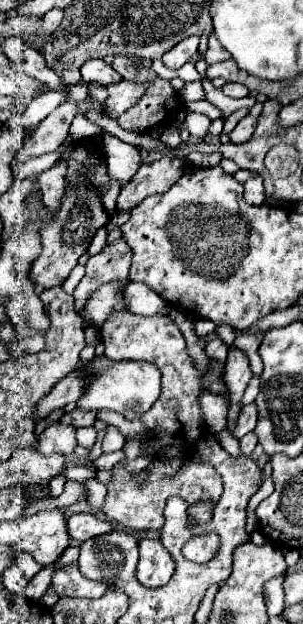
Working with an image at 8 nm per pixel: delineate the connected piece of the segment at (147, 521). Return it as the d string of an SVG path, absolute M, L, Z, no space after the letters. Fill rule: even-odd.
M120 312L112 316L100 330L102 342L106 346L106 356L110 360L146 360L158 366L162 372L162 396L156 400L142 422L148 426L148 432L140 438L128 438L124 452L126 458L118 462L108 484L108 494L104 502L104 514L108 520L118 522L132 530L160 530L164 526L164 506L168 498L178 496L186 500L188 506L198 502L216 504L222 496L222 478L210 468L192 456L194 444L204 436L204 422L198 412L198 394L206 386L208 390L228 396L224 384L224 364L212 360L204 384L194 368L194 362L186 354L186 340L172 318L168 316L138 316L132 312ZM136 456L156 456L158 464L148 466L148 476L142 486L136 484L136 474L130 474L124 466Z

